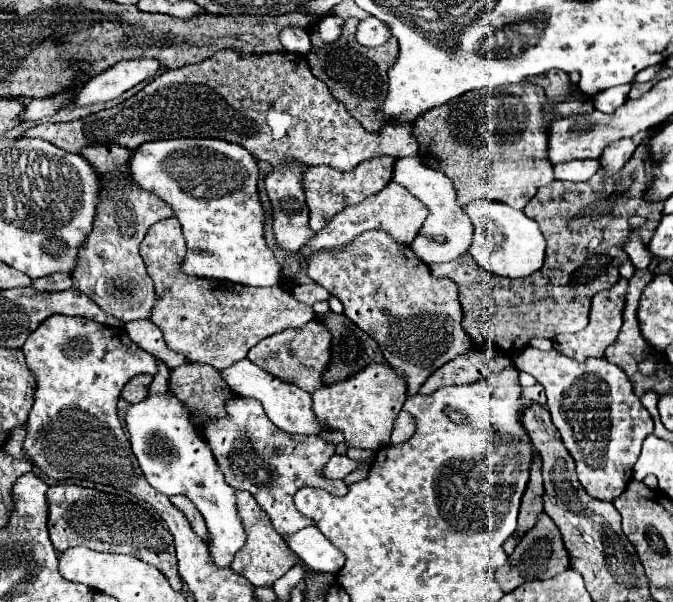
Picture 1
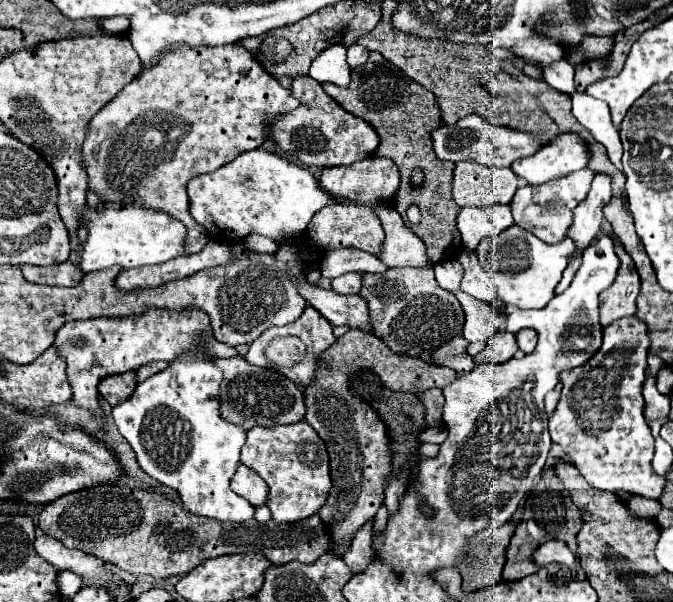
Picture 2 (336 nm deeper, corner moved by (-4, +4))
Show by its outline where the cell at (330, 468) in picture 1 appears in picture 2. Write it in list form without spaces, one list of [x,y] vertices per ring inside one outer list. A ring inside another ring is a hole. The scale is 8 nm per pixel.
[[[305,421],[293,425],[277,425],[271,429],[253,427],[241,449],[241,463],[257,471],[269,485],[267,507],[277,523],[295,523],[311,517],[325,503],[331,489],[329,455],[323,439]]]

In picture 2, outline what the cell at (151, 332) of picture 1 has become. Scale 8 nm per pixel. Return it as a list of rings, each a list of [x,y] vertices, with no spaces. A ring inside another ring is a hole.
[[[231,357],[231,359],[217,359],[217,367],[223,371],[221,381],[221,417],[225,417],[229,423],[241,425],[241,429],[249,431],[255,425],[261,427],[275,427],[275,425],[291,425],[301,419],[305,419],[305,397],[303,391],[283,377],[277,371],[261,369],[249,365],[243,357]]]

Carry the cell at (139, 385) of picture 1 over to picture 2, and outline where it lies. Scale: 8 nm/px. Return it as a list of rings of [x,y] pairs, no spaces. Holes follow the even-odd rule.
[[[127,371],[127,373],[121,373],[121,375],[111,375],[111,377],[105,377],[99,385],[99,393],[107,399],[107,403],[111,407],[127,401],[129,395],[133,395],[137,387],[137,373],[135,371]]]

